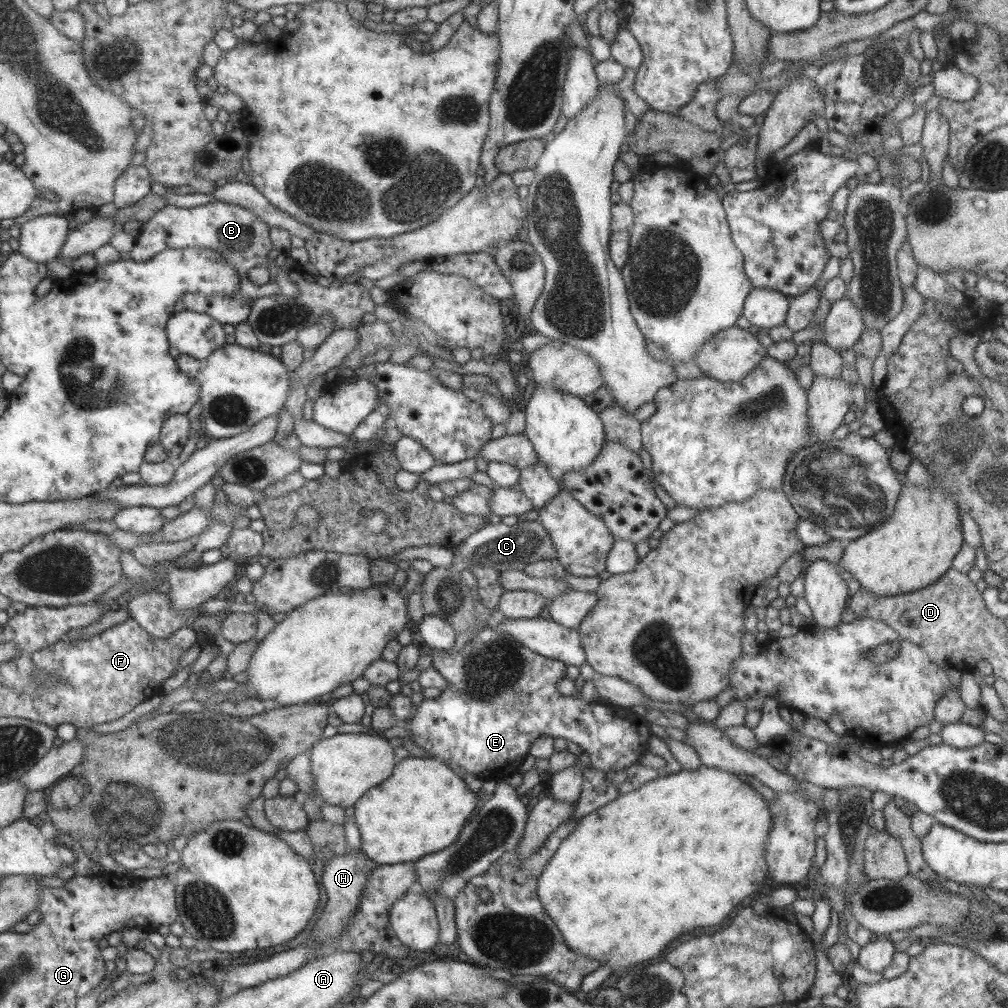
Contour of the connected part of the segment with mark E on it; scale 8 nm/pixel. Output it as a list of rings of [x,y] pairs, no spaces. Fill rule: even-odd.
[[[491,625],[479,629],[457,652],[453,652],[452,650],[437,650],[433,647],[425,646],[425,644],[422,644],[422,652],[427,652],[431,656],[431,667],[445,679],[447,686],[437,697],[431,699],[423,698],[412,719],[405,727],[411,731],[411,740],[417,746],[424,748],[426,752],[430,752],[431,757],[434,758],[435,756],[437,760],[441,760],[442,762],[449,760],[449,762],[456,764],[459,768],[465,770],[465,772],[469,772],[469,774],[473,774],[481,780],[494,780],[497,782],[498,780],[508,778],[513,773],[517,773],[524,758],[528,755],[529,745],[541,736],[565,738],[569,742],[574,742],[582,748],[582,752],[587,752],[590,756],[590,765],[593,768],[604,771],[631,770],[636,760],[648,751],[647,739],[651,735],[651,732],[649,731],[649,724],[644,717],[637,715],[630,707],[621,708],[611,703],[605,706],[605,704],[599,704],[594,701],[586,702],[579,695],[566,697],[565,695],[559,694],[555,687],[557,687],[559,680],[566,677],[565,671],[567,665],[554,658],[545,658],[529,650],[525,645],[519,644],[512,636],[495,630]]]

